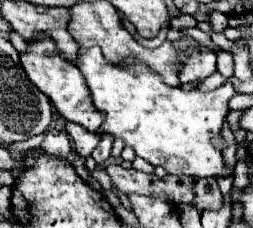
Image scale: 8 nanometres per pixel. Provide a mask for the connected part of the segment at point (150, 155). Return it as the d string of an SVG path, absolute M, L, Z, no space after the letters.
M98 46L86 48L84 54L80 54L78 68L88 82L94 106L106 116L102 130L106 134L112 134L114 138L122 138L126 142L126 146L132 146L136 150L136 156L144 158L152 166L162 166L168 174L190 174L190 176L200 176L200 178L204 178L204 176L218 178L218 176L234 174L234 170L224 164L222 150L212 144L212 138L220 136L224 120L230 112L228 100L236 94L230 82L226 82L224 86L220 86L216 90L186 92L182 88L172 88L172 86L164 84L164 80L158 74L154 74L152 70L148 70L148 66L144 66L140 62L130 60L130 62L126 62L126 66L116 66L116 64L108 62Z

